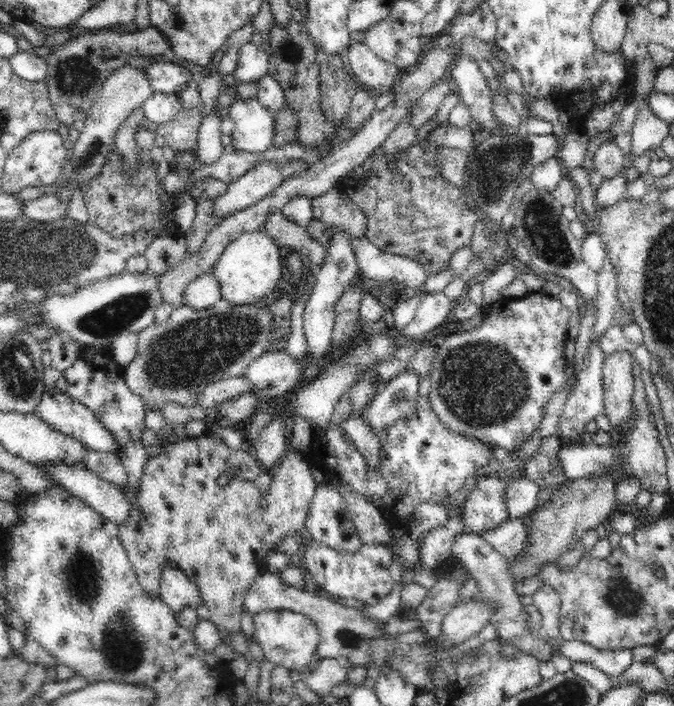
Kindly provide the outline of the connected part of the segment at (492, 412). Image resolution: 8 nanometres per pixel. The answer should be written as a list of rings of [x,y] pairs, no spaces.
[[[528,292],[523,297],[506,298],[487,307],[482,324],[471,330],[457,327],[447,329],[438,343],[432,362],[428,399],[440,421],[472,439],[488,446],[504,447],[507,451],[522,448],[526,440],[540,426],[545,406],[555,392],[568,380],[568,361],[564,345],[568,340],[568,323],[573,311],[555,296],[544,292]]]

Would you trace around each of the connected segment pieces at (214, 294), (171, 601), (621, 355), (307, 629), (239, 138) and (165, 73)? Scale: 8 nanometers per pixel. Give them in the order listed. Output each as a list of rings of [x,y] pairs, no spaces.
[[[212,270],[191,280],[185,288],[183,296],[185,305],[196,309],[211,308],[220,300],[222,300],[220,283],[218,283],[216,276],[212,275]]]
[[[164,562],[161,568],[159,597],[175,613],[183,608],[197,608],[203,604],[199,587],[180,568]]]
[[[616,351],[609,354],[602,368],[602,378],[604,387],[604,415],[610,420],[610,434],[619,427],[627,416],[632,413],[632,394],[634,392],[634,374],[632,372],[635,367],[635,361],[630,355],[630,351]]]
[[[262,610],[253,616],[255,638],[262,647],[266,659],[274,666],[288,671],[306,669],[316,657],[320,633],[317,624],[308,616],[290,610]]]
[[[257,97],[237,100],[229,108],[234,120],[232,146],[242,152],[264,152],[274,140],[274,114]]]
[[[156,61],[142,69],[154,93],[172,94],[184,90],[186,84],[194,79],[190,70],[180,63]]]

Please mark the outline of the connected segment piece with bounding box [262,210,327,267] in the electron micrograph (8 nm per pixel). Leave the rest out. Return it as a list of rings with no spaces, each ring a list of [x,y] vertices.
[[[283,210],[274,212],[262,227],[262,230],[279,247],[294,248],[303,258],[320,267],[327,258],[327,248],[318,240],[310,237],[309,230],[284,217]]]

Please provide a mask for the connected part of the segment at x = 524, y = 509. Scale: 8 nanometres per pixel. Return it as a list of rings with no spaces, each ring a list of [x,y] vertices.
[[[520,477],[511,479],[506,488],[506,507],[509,518],[522,518],[534,509],[538,509],[540,487],[532,479]]]

